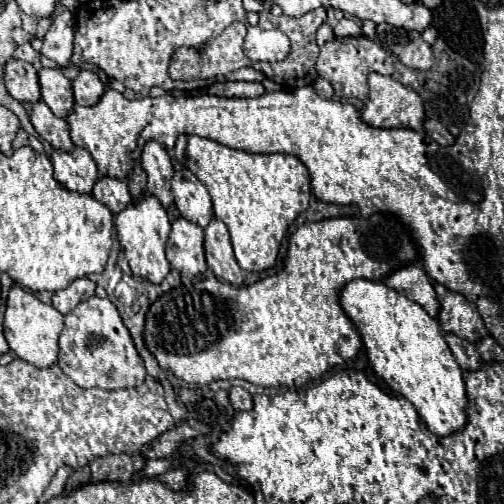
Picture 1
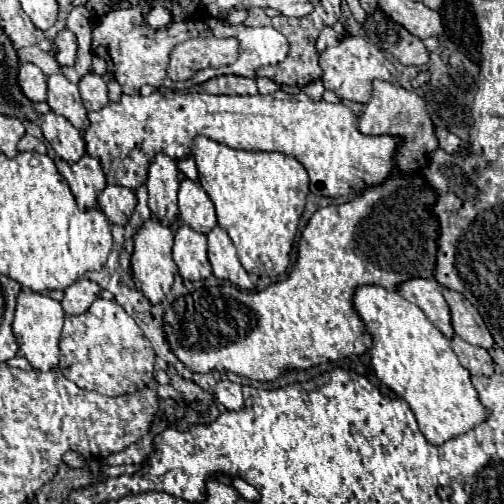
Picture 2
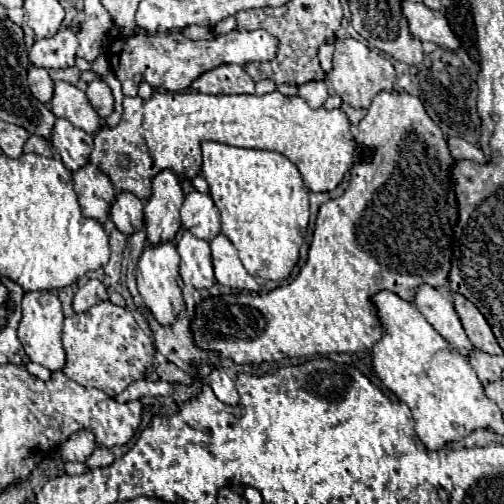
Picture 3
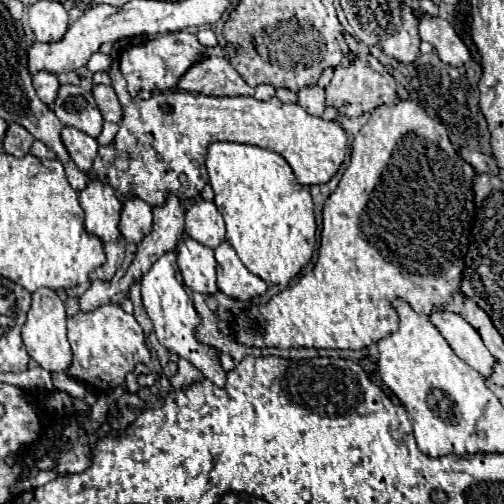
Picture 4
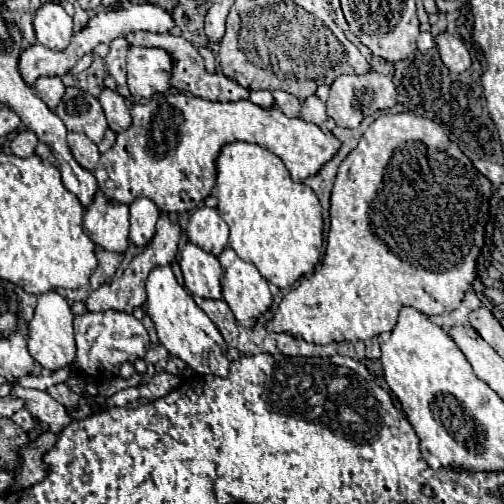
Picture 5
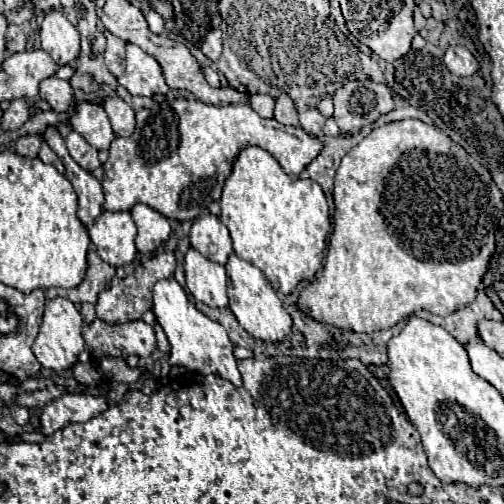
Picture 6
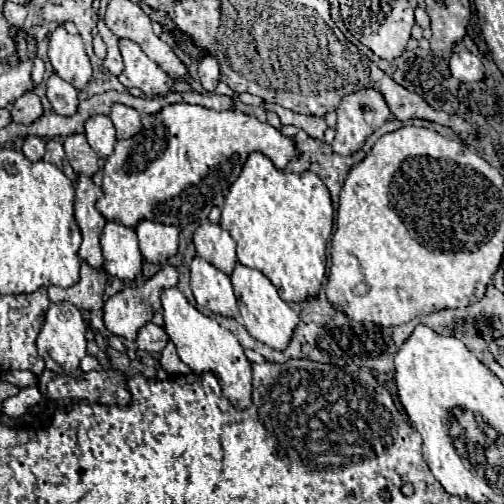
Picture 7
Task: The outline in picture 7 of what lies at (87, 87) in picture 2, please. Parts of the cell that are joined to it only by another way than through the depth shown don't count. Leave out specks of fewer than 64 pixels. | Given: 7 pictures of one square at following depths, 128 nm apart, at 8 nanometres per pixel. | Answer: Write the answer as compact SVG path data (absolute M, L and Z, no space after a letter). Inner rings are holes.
M112 104L110 120L116 126L118 138L132 138L140 130L140 114L124 104Z

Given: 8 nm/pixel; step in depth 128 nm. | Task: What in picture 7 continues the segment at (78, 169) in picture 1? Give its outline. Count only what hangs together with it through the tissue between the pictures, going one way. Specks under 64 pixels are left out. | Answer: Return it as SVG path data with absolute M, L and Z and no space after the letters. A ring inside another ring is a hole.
M108 220L102 234L100 246L104 256L104 270L120 280L132 280L142 270L142 254L138 250L138 238L134 228L120 222Z

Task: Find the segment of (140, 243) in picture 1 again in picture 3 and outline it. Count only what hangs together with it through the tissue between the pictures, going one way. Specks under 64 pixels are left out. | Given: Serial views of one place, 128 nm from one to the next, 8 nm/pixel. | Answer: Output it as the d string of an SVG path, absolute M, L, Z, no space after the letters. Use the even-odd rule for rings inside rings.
M162 242L156 246L146 246L138 266L136 266L136 282L138 282L138 292L144 298L146 308L154 314L154 318L160 324L172 324L176 314L182 310L182 292L178 288L178 264L180 256L176 252L176 246L170 242Z

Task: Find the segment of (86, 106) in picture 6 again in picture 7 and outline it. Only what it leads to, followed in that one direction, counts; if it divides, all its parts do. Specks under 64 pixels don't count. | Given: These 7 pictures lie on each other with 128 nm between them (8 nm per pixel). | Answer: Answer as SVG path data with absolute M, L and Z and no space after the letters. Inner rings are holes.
M90 116L86 120L86 138L88 138L88 144L92 146L92 150L106 158L112 154L114 150L114 142L116 142L116 130L114 130L114 124L108 116Z

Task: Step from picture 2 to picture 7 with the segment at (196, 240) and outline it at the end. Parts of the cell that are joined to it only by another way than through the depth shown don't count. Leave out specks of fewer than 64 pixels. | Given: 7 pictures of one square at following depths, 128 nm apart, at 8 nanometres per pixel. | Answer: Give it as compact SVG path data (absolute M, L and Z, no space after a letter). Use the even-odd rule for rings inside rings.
M194 256L194 260L190 262L190 288L198 306L222 316L238 314L230 276L222 270L216 270L200 256Z

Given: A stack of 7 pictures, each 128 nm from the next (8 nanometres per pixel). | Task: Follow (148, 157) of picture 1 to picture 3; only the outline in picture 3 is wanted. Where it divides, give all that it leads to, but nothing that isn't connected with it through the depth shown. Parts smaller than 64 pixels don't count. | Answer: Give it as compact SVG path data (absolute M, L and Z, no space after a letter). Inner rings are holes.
M162 170L152 180L152 196L146 202L146 232L148 244L160 244L160 240L172 240L180 230L180 206L184 194L178 176L170 170Z

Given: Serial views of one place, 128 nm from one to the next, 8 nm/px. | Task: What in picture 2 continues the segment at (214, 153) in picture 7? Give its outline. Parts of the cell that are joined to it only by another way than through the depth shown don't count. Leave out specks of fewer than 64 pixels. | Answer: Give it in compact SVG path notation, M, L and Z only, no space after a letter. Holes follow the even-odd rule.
M172 90L154 92L150 96L126 96L122 94L120 102L110 102L98 112L88 112L90 126L84 130L86 152L100 160L108 184L118 184L126 188L138 188L146 182L148 164L156 152L164 152L174 160L186 158L186 150L192 148L194 136L202 134L230 148L242 148L252 152L280 152L294 156L310 176L310 192L316 196L340 198L350 192L360 194L368 186L384 184L396 172L396 152L404 142L400 136L368 136L358 130L358 118L342 102L328 104L324 100L314 102L306 92L286 94L278 90L270 96L214 95L202 90L192 90L186 94L174 94Z

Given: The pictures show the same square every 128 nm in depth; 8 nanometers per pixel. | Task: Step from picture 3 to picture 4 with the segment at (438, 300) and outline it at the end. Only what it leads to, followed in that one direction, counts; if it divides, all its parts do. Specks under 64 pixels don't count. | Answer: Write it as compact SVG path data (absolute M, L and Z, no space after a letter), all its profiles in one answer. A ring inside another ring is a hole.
M436 308L430 314L430 322L440 330L440 334L446 338L446 342L450 344L458 358L462 358L482 376L492 374L492 364L496 362L494 356L482 344L478 332L460 314Z

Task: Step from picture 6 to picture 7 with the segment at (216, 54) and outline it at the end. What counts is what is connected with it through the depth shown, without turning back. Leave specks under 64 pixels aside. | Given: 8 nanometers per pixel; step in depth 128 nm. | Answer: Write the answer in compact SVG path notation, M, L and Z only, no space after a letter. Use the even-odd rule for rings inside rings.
M208 54L200 60L200 66L198 66L198 78L204 86L206 92L214 92L218 80L220 80L220 74L218 74L218 60L216 56Z

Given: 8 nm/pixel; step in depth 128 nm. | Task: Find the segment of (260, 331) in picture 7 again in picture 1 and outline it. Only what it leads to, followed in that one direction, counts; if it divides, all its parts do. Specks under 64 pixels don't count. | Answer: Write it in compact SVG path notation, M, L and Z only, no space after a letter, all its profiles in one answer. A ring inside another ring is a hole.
M212 218L210 224L204 228L204 234L206 234L204 250L206 250L208 268L212 268L218 280L226 280L230 284L240 286L244 282L244 276L242 268L234 258L226 224L218 218Z

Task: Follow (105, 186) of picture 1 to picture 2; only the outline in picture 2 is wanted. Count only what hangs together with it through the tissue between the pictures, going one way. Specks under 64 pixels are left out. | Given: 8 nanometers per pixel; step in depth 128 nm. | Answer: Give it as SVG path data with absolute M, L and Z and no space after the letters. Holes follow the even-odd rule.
M106 186L98 194L98 206L102 212L108 216L112 224L126 224L134 206L136 206L136 196L130 188L124 186Z

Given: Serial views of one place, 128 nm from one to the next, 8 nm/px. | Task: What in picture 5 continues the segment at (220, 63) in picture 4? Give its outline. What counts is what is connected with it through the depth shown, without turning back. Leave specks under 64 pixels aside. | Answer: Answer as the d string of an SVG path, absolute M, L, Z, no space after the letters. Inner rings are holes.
M130 32L126 36L126 40L132 46L156 46L156 48L168 48L168 52L172 52L172 56L176 56L176 68L172 70L172 80L170 84L182 92L190 92L198 98L204 100L216 100L216 102L236 102L236 100L246 100L250 96L250 90L242 88L236 80L228 78L222 72L208 72L204 66L204 58L198 54L198 50L192 46L192 42L188 42L182 36L174 36L174 34L152 34L152 32Z

